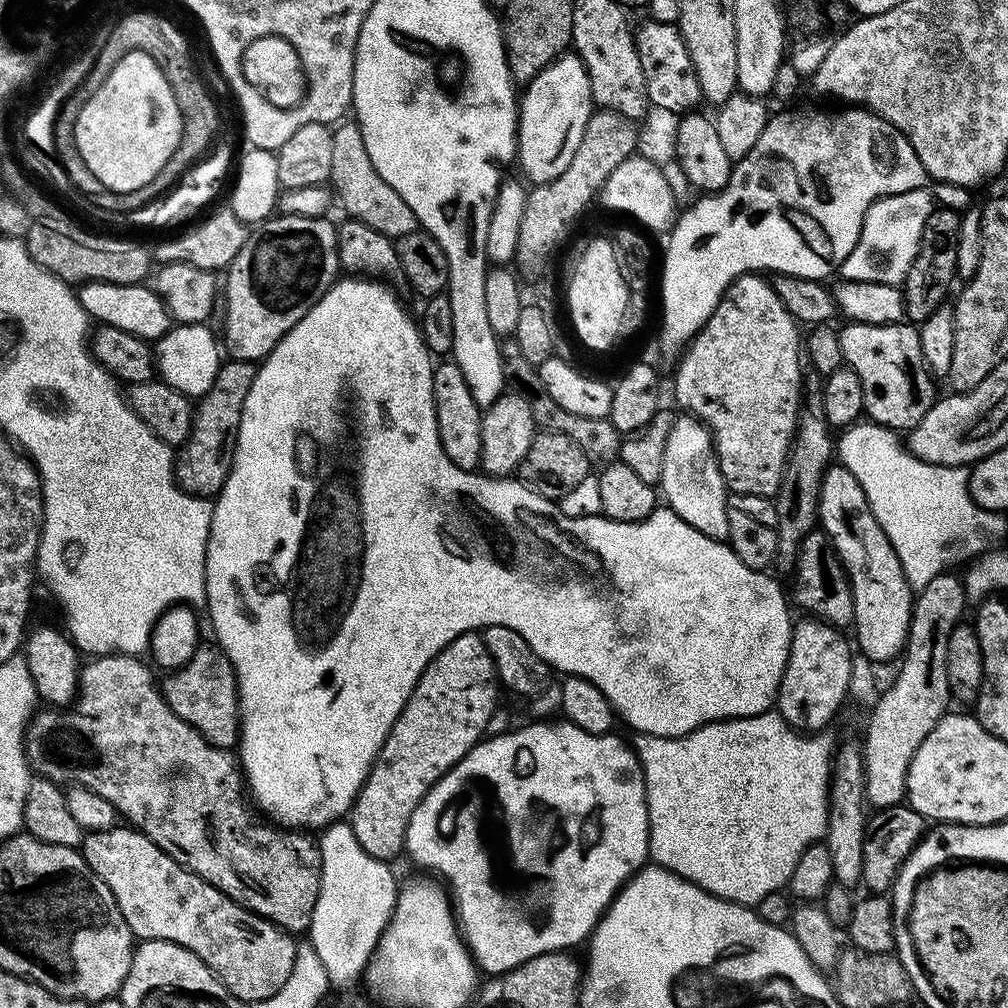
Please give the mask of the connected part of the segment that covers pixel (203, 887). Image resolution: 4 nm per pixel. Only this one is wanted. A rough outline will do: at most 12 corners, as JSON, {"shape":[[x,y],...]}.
{"shape":[[143,832],[83,837],[137,941],[190,950],[255,1006],[293,933],[235,904]]}

